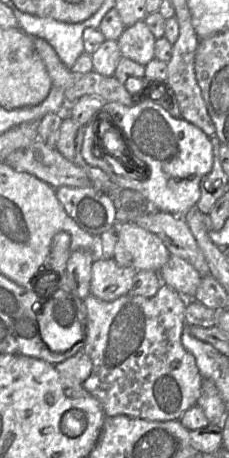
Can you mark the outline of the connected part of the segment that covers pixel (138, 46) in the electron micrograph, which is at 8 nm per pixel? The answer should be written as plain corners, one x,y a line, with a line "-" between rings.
144,20
126,27
117,40
122,56
146,66
155,58
156,38

